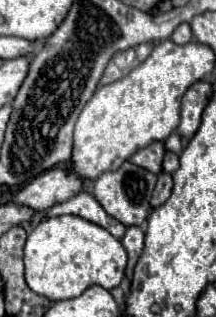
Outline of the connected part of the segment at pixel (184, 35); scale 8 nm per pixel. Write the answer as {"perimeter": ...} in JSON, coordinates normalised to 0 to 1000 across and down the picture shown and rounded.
{"perimeter":[[[856,73],[856,79],[829,79],[829,85],[801,98],[792,123],[801,123],[819,142],[866,142],[866,136],[884,136],[884,123],[894,123],[884,85],[875,85],[866,73]]]}

